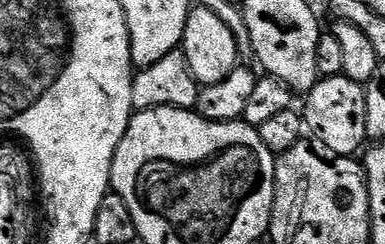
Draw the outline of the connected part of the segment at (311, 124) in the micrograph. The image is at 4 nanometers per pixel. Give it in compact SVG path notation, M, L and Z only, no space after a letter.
M328 75L319 78L313 89L305 96L304 127L313 138L319 139L332 153L351 157L363 150L362 143L367 142L364 125L365 86L346 78L345 75Z

